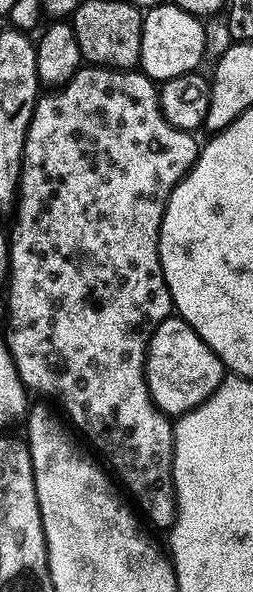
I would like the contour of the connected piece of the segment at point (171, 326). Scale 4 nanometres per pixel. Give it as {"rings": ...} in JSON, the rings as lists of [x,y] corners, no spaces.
{"rings":[[[170,316],[158,324],[148,341],[148,355],[144,361],[144,379],[156,407],[169,416],[190,412],[207,400],[226,377],[226,368],[212,351],[179,316]]]}

